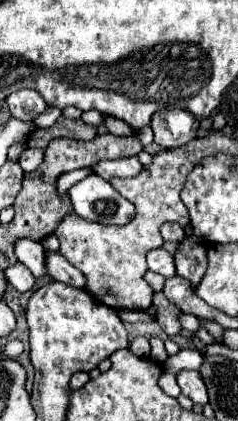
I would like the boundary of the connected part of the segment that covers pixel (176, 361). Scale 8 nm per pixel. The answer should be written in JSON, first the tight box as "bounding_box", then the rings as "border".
{"bounding_box":[165,349,203,375],"border":[[[181,349],[175,357],[167,357],[165,361],[165,371],[177,375],[177,371],[183,369],[197,369],[203,363],[203,355],[197,349]]]}

